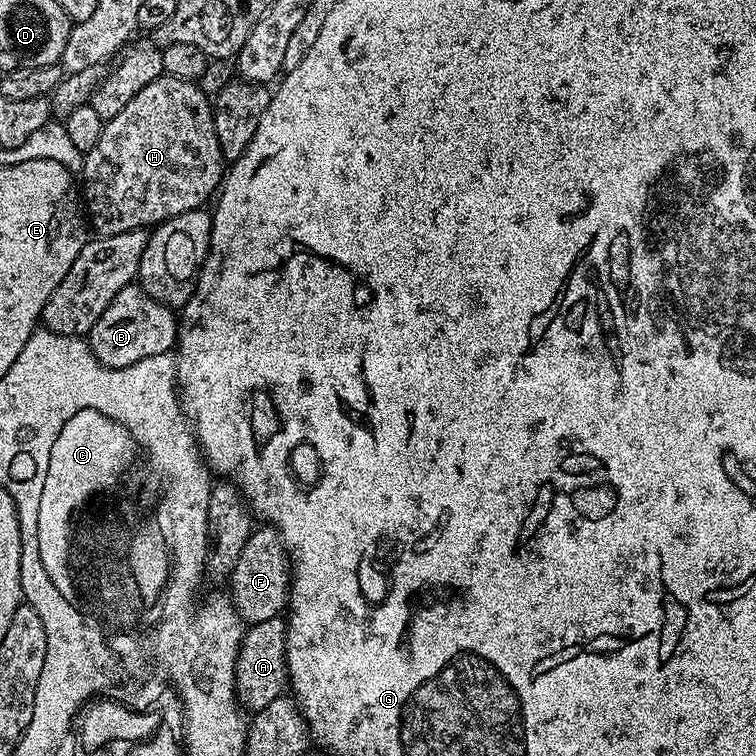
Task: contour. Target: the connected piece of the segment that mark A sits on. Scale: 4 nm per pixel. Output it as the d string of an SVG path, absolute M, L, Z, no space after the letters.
M283 615L253 624L245 631L244 641L240 643L240 653L236 659L236 694L245 709L265 708L270 706L270 702L274 702L274 698L285 695L290 684L286 658L287 637L288 626Z

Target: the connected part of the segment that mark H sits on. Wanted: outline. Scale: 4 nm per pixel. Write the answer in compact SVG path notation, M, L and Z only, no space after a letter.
M167 74L159 76L150 86L143 88L139 94L126 105L114 118L110 118L105 123L102 130L102 138L98 138L98 143L90 151L83 153L82 175L84 174L84 188L82 184L82 204L86 209L86 220L91 231L96 236L109 236L110 234L122 234L135 228L151 229L153 226L163 224L165 220L174 218L178 214L194 212L205 207L204 203L213 199L214 193L219 189L226 175L226 161L222 150L218 146L218 134L214 126L214 104L206 93L200 89L199 83L174 78Z

